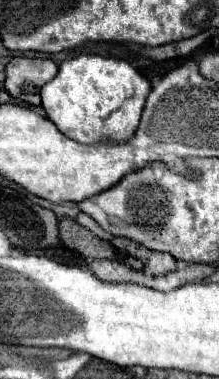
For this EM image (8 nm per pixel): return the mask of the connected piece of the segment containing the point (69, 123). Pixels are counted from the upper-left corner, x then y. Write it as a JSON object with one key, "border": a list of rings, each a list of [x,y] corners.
{"border":[[[81,54],[59,64],[57,76],[41,90],[41,106],[47,118],[75,142],[93,144],[101,138],[123,142],[133,136],[149,90],[149,82],[129,62]]]}

